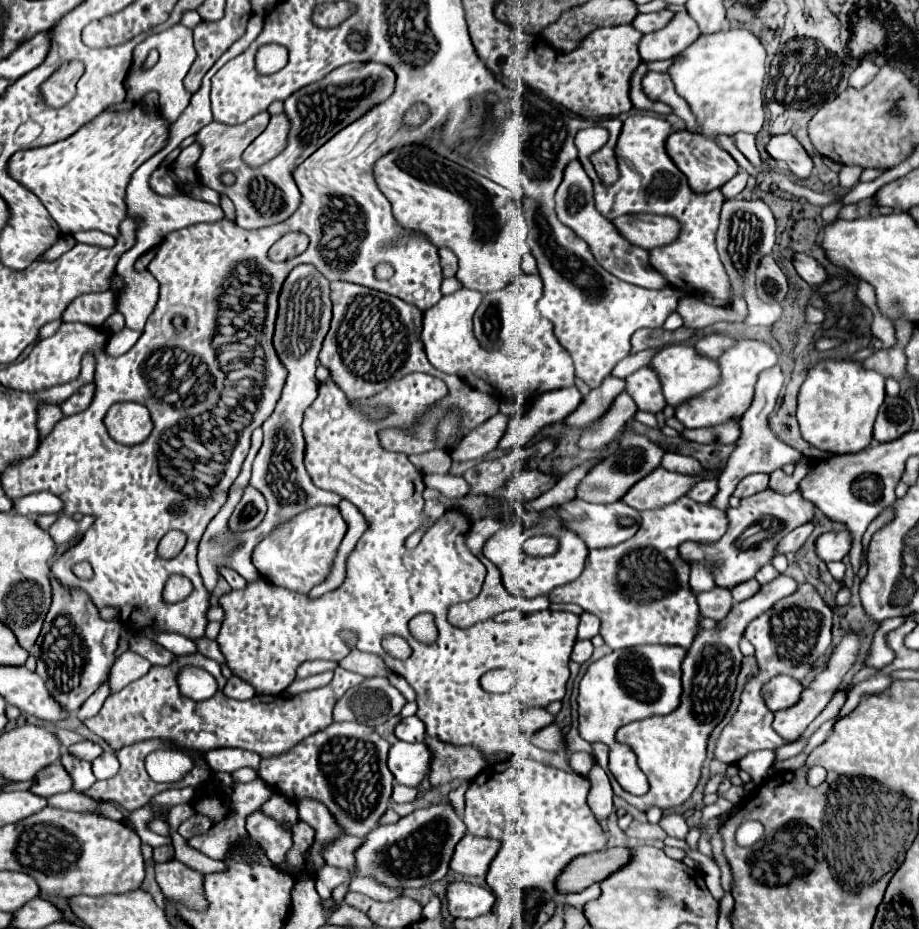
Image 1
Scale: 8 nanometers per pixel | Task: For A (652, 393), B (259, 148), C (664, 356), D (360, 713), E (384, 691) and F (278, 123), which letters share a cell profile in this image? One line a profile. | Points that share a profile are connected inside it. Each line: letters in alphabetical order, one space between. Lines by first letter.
A
B F
C
D E

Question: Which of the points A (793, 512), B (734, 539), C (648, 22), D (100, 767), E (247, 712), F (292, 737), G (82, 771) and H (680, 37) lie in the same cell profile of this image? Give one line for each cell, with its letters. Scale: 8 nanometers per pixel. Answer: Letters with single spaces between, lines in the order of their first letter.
A B
C
D
E F
G
H

